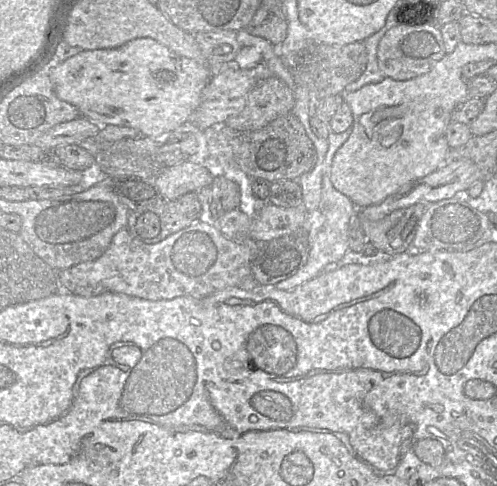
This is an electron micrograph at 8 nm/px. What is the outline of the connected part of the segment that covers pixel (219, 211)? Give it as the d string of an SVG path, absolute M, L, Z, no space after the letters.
M224 176L214 177L211 183L212 201L210 204L211 222L216 225L217 220L226 212L238 209L241 203L239 185Z

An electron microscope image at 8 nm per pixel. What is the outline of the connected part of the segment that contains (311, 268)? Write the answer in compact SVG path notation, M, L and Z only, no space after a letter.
M351 129L342 133L330 132L327 140L329 144L328 152L324 160L324 175L322 181L320 211L320 229L313 241L309 251L306 264L293 276L274 284L279 290L292 290L295 287L309 281L327 269L338 268L337 262L349 252L348 236L352 226L360 226L360 217L357 207L352 201L341 192L337 191L330 179L332 161L337 150L345 143L351 134Z

